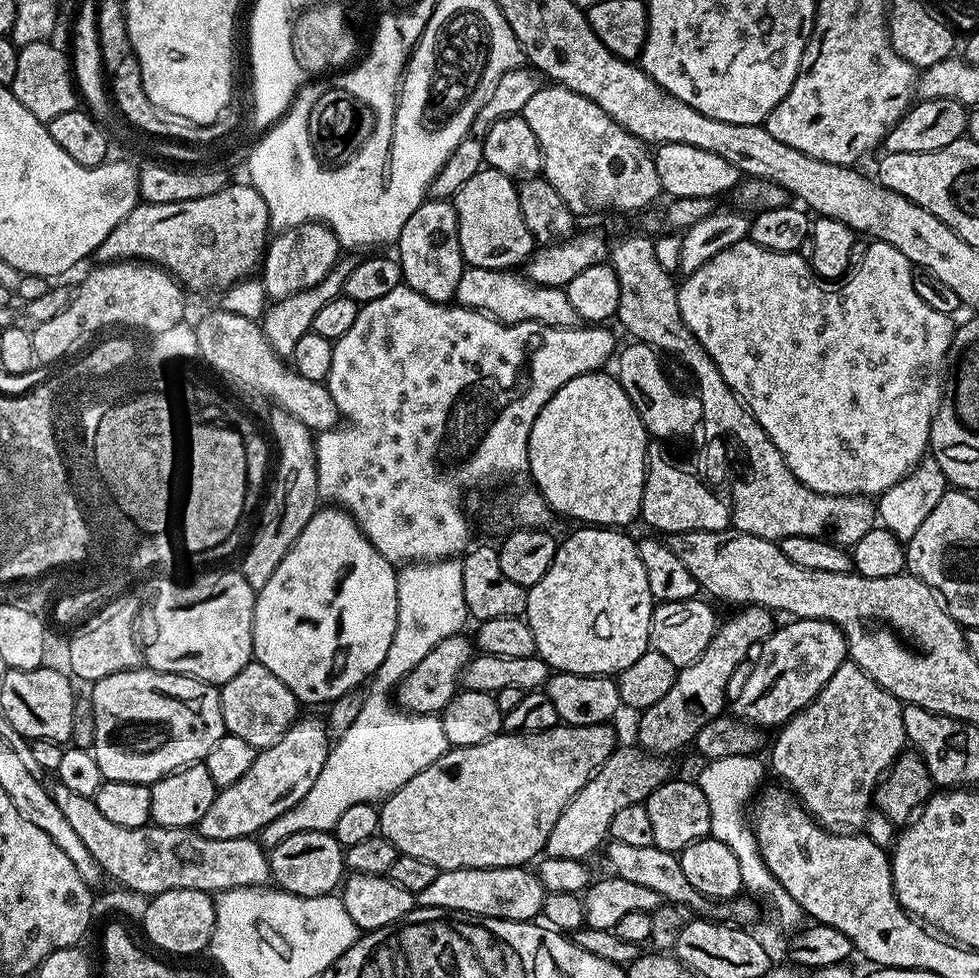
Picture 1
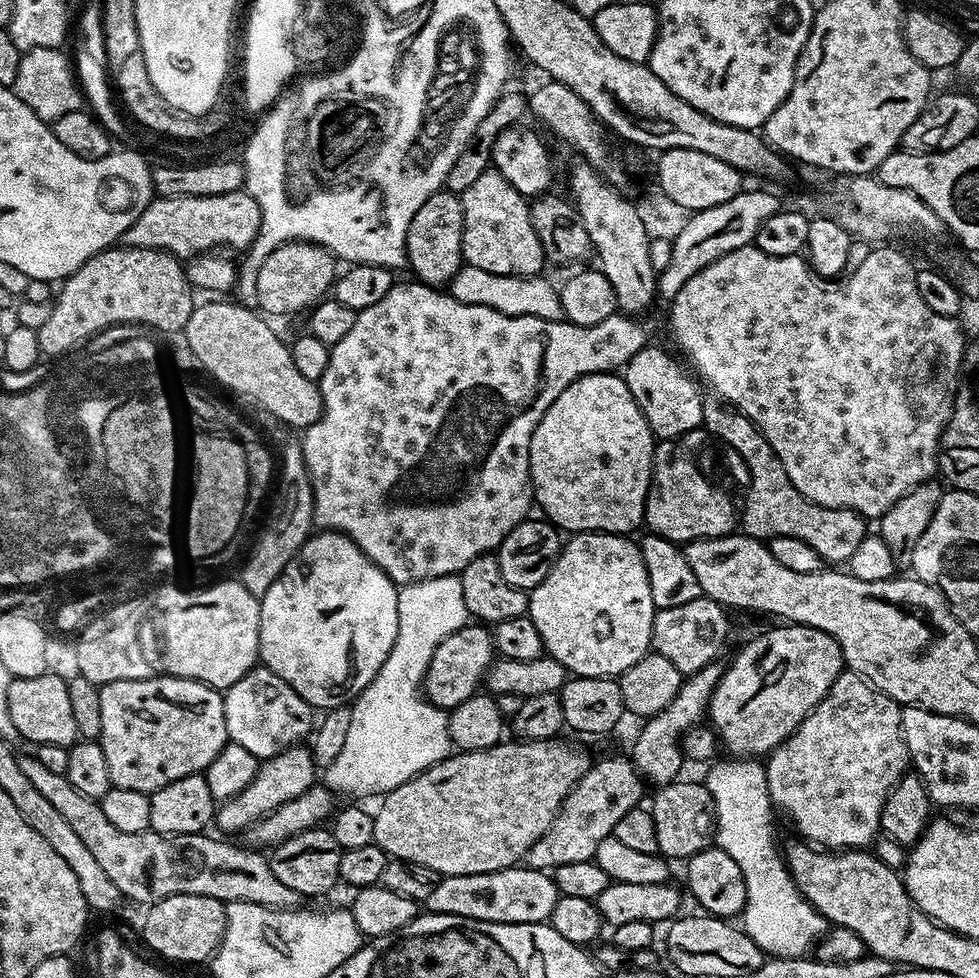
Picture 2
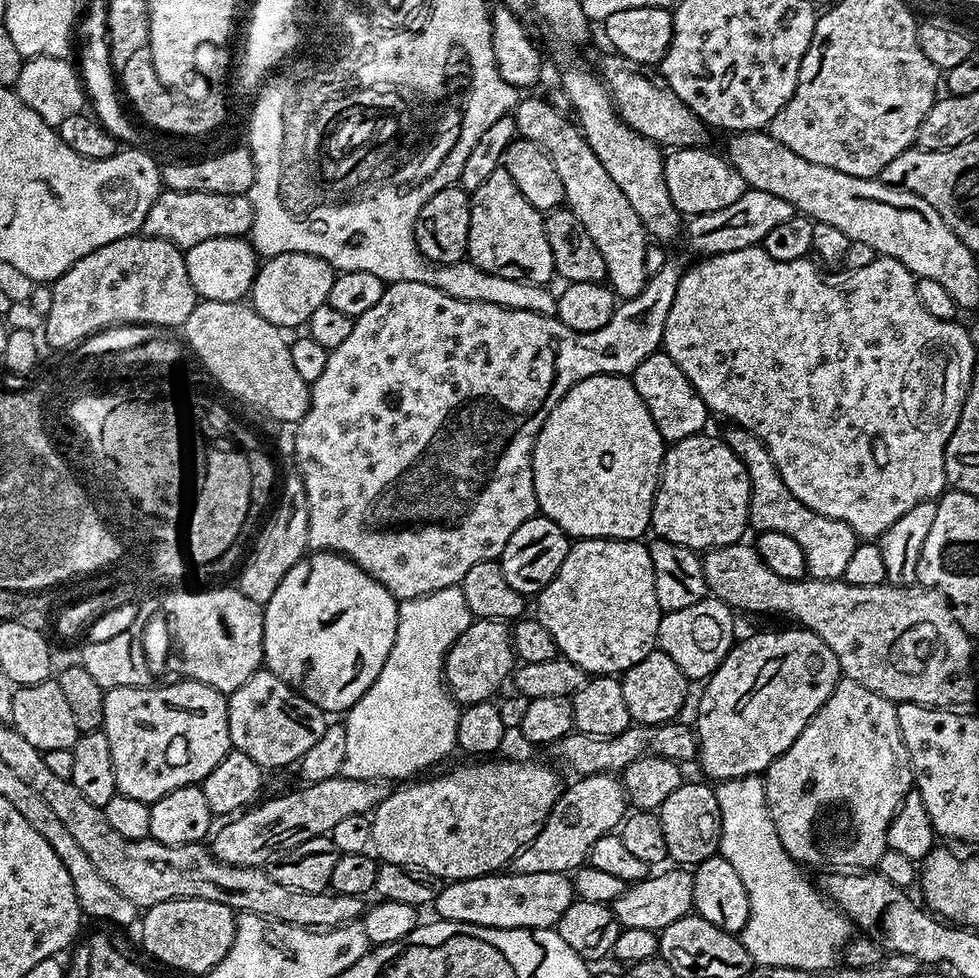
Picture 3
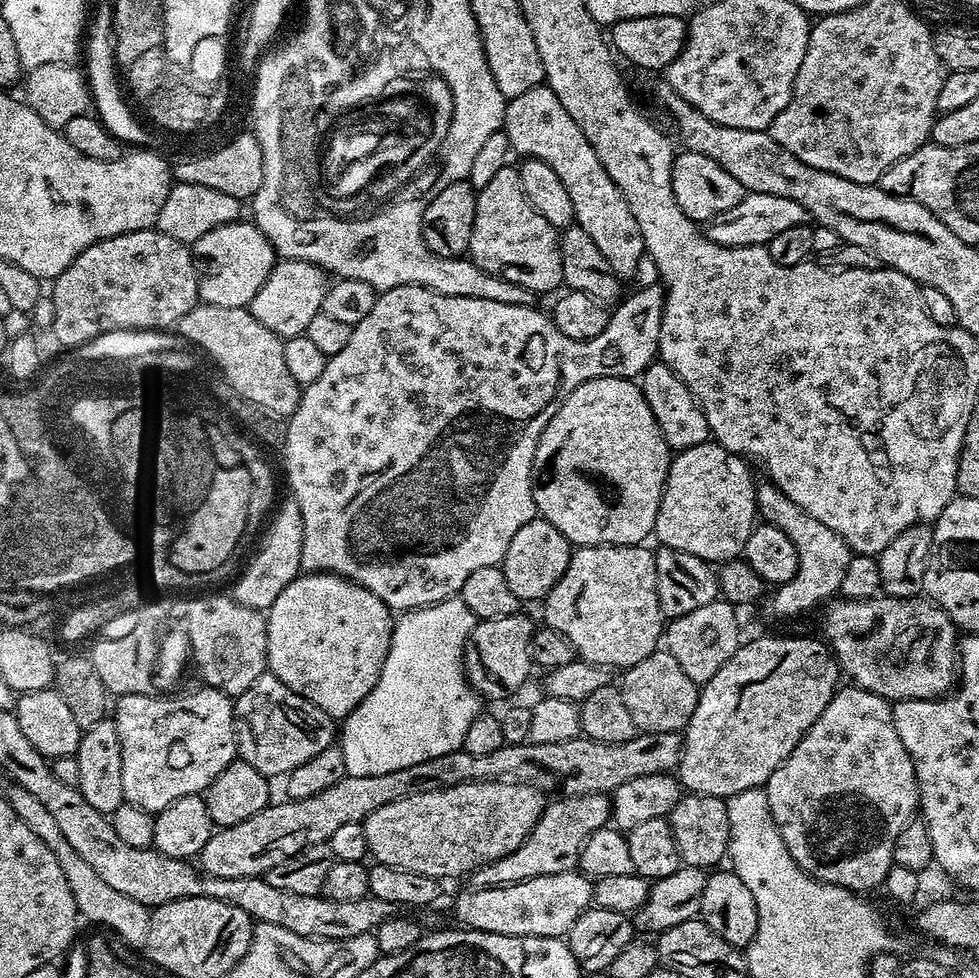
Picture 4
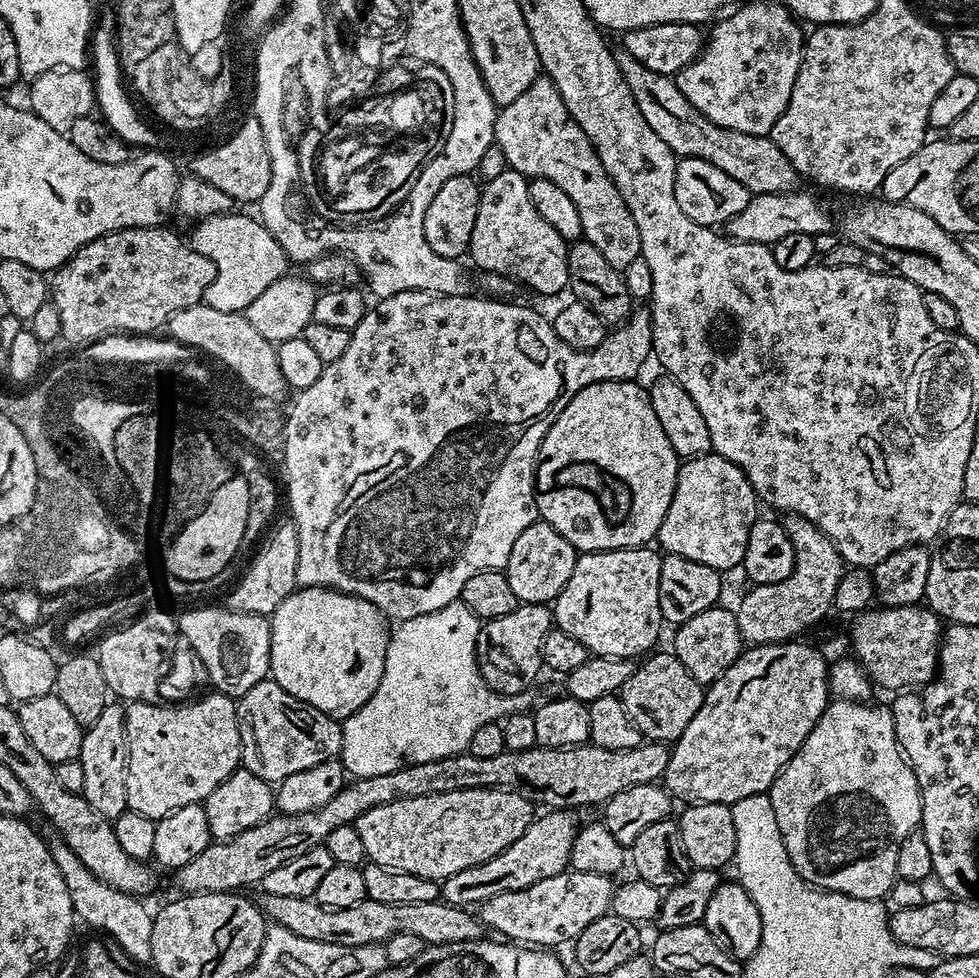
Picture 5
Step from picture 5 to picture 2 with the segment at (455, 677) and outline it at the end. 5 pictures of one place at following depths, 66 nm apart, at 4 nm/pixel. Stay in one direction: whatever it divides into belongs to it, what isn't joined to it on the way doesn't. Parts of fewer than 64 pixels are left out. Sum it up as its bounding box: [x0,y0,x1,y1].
[322,575,469,798]

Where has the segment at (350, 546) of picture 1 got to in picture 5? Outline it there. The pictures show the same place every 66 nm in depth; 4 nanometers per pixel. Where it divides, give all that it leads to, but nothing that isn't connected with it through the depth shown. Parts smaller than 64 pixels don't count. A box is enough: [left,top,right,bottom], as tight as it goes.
[270,587,390,722]

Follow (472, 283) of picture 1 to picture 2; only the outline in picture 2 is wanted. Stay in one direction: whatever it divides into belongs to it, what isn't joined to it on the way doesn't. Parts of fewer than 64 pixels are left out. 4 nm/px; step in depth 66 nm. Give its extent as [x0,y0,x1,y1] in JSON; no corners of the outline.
[448,264,564,321]

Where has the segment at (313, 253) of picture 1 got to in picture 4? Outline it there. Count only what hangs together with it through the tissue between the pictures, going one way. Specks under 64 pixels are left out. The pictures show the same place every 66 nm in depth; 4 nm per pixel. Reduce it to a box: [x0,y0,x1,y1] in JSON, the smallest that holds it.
[250,259,330,337]

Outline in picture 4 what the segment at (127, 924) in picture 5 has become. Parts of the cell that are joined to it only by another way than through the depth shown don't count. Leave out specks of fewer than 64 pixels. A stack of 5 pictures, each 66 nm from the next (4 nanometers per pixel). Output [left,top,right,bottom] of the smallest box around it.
[2,782,149,949]

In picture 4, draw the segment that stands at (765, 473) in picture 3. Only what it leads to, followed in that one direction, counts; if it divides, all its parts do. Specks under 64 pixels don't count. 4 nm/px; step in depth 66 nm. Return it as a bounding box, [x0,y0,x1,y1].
[756,482,854,620]

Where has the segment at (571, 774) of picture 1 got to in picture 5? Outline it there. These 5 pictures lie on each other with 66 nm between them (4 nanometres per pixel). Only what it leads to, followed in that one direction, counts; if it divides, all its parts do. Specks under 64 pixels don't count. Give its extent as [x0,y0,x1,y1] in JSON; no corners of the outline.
[355,788,534,882]

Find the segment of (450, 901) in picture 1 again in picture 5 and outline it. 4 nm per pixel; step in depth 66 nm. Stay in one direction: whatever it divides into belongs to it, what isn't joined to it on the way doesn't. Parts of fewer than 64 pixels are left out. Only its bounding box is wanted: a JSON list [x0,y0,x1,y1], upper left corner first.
[478,870,614,946]

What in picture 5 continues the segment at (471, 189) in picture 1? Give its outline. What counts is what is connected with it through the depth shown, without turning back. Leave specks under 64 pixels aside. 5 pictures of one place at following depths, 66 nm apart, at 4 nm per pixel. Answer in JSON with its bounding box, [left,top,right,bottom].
[467,167,570,296]

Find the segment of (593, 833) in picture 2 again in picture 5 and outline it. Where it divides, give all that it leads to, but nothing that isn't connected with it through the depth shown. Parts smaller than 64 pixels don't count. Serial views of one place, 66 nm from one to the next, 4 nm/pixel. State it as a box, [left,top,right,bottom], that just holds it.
[442,810,578,906]

